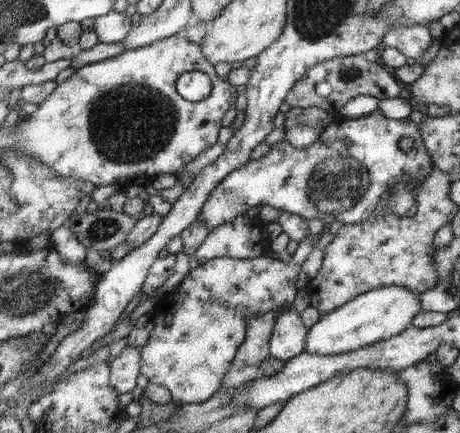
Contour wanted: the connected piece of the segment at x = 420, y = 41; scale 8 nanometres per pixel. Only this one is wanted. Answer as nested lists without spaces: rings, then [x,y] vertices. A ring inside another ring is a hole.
[[[399,25],[391,27],[382,38],[385,47],[395,47],[399,49],[406,58],[415,58],[417,63],[424,54],[425,50],[435,39],[429,33],[425,25]]]

